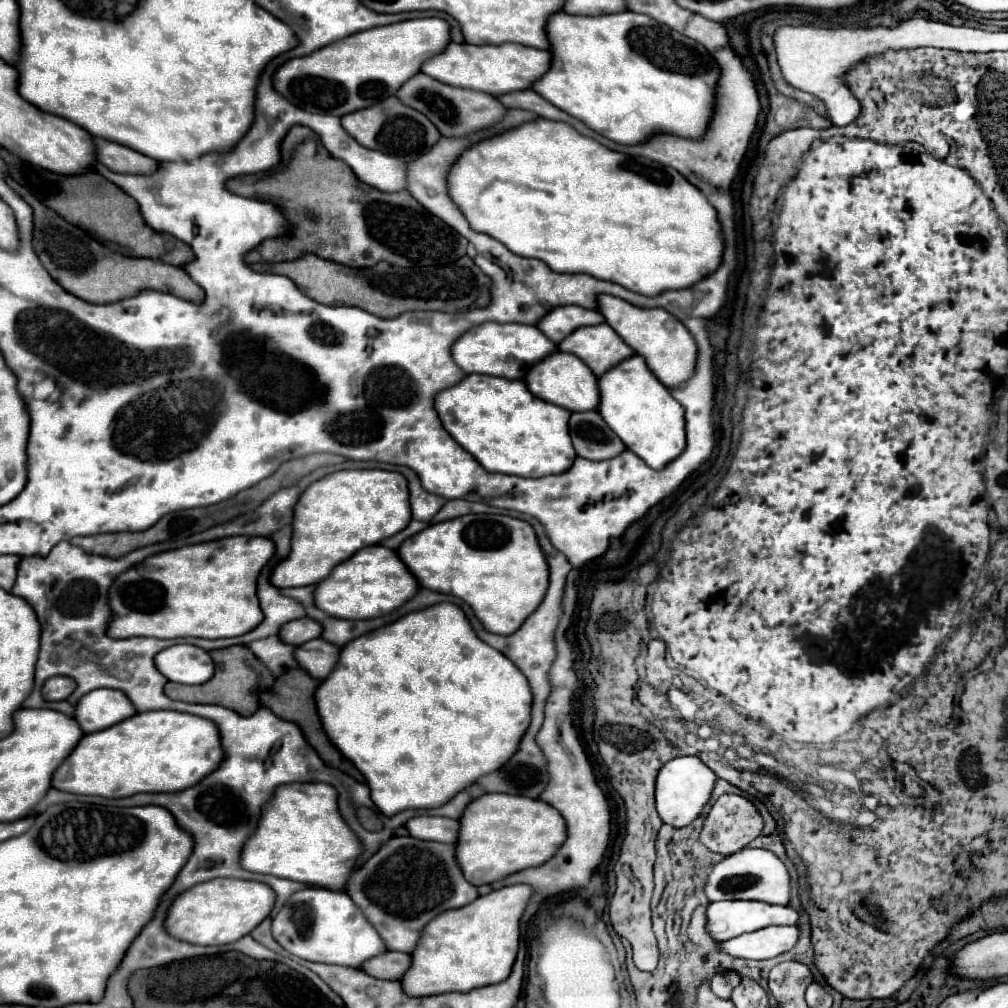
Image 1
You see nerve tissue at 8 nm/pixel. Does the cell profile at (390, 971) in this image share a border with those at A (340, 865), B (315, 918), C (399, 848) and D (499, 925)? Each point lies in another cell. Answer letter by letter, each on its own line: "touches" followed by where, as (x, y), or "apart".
A: apart
B: touches (373, 958)
C: touches (400, 951)
D: touches (408, 968)

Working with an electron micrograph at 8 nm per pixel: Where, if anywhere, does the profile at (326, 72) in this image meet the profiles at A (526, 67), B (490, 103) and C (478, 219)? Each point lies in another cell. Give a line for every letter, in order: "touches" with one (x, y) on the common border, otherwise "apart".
A: touches (435, 55)
B: touches (406, 82)
C: apart

